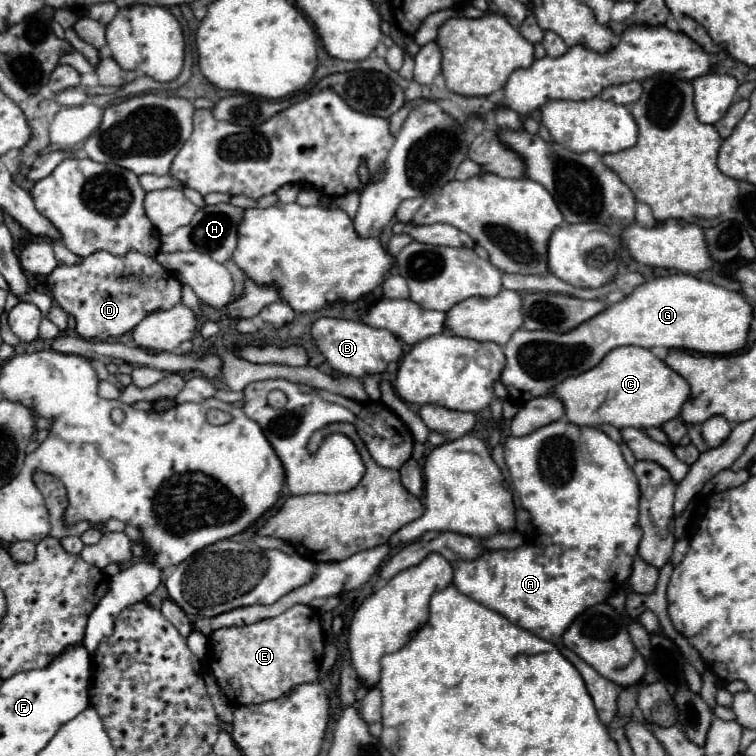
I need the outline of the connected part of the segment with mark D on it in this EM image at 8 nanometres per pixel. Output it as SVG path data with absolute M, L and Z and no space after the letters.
M129 250L125 256L93 252L75 266L59 264L47 276L55 302L75 318L75 332L85 340L107 340L131 332L149 312L169 310L181 300L181 282L171 276L155 256Z

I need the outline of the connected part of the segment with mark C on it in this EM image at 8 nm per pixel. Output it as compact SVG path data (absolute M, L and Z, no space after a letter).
M621 346L611 350L595 368L581 376L569 376L551 388L551 396L563 402L565 416L577 426L611 424L615 428L651 428L675 418L689 398L689 384L653 356L647 348Z

